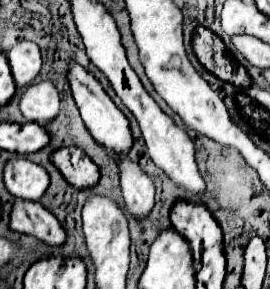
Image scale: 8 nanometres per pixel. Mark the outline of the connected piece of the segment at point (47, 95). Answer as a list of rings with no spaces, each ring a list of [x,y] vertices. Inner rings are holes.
[[[39,82],[31,84],[25,94],[21,96],[21,112],[29,122],[47,124],[59,114],[59,92],[51,82]]]

